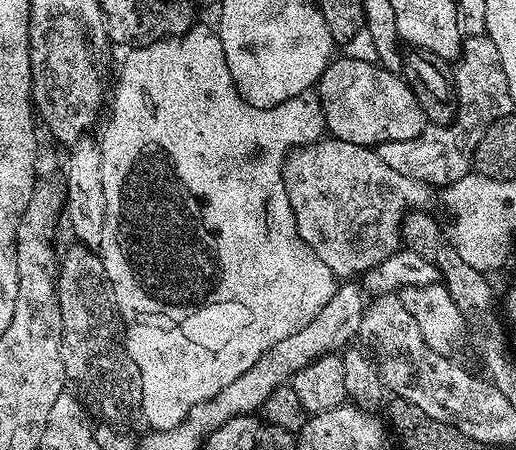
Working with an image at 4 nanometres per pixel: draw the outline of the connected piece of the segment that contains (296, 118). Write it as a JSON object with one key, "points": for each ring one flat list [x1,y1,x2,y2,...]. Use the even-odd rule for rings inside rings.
{"points":[[196,25,189,28,184,35,176,35,173,39,159,39,156,43,150,43,148,47,136,47,128,50,126,53,128,54,127,60,124,61,123,68,119,71,119,80,115,83,115,100,112,103,110,100,109,103,109,111,111,107,111,120,108,121,107,128,103,131,103,139,100,138,98,140,99,152,101,153,101,177,105,185,105,229,101,233,101,241,97,248,97,254,103,260,105,273,113,285,113,293,119,306,119,316,123,318,127,352,131,354,131,360,134,361,137,369,141,373,141,397,143,398,142,418,145,420,146,426,148,423,148,428,156,431,168,431,177,425,181,425,185,421,187,414,197,405,209,401,214,395,219,395,221,389,225,389,225,385,237,381,237,377,241,377,241,373,245,373,249,368,255,366,255,363,266,351,273,349,273,345,277,345,277,341,281,341,285,337,297,333,297,329,309,325,309,321,313,321,317,317,317,313,321,313,321,309,325,309,325,305,329,305,329,297,333,297,337,286,337,276,329,269,329,265,325,265,321,261,321,257,317,257,317,253,313,253,313,249,309,249,309,245,297,233,293,209,289,205,289,197,285,193,285,185,283,184,283,161,285,156,292,149,306,144,308,141,314,141,320,138,324,134,325,124,322,114,299,115,299,111,295,108,295,105,257,109,253,105,246,103,239,95,239,90,235,88,235,82,229,73,229,65,225,61,225,53,221,49,221,41,219,40,218,34,212,28,210,31,207,27]]}

